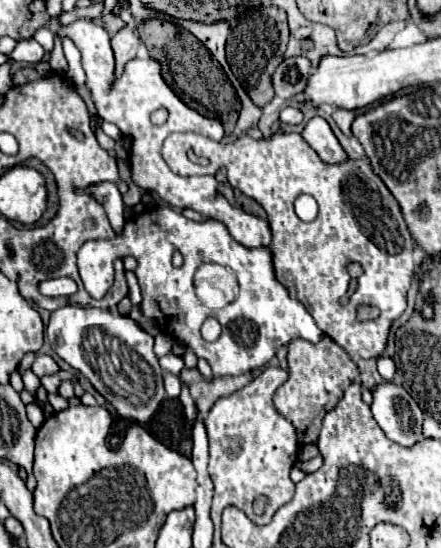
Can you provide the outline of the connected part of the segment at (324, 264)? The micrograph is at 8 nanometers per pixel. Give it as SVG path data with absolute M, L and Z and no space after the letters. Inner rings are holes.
M175 132L163 144L163 158L169 168L181 176L191 174L215 174L221 166L227 168L227 178L233 188L241 190L245 196L255 198L267 212L269 226L273 226L273 268L275 278L283 284L295 300L305 304L307 312L313 316L317 326L333 338L351 358L375 358L381 356L389 326L399 318L407 308L407 290L413 280L413 238L403 222L401 208L397 200L387 192L385 184L377 174L371 172L367 160L347 160L343 164L325 164L317 152L303 140L301 134L273 134L271 140L253 140L251 136L237 138L233 144L219 144L201 134L193 132ZM299 194L311 194L319 204L319 214L313 222L301 222L293 210L293 200ZM347 260L361 264L363 274L357 278L357 290L351 294L347 304L341 304L345 290L349 286ZM359 304L377 306L381 310L379 318L357 322L355 308Z

